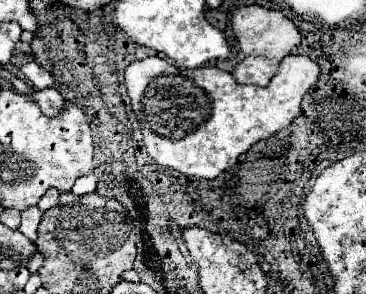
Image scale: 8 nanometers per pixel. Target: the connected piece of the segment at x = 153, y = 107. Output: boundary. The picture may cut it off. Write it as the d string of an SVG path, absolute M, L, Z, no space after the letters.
M158 56L136 60L124 70L128 96L132 100L132 110L140 122L142 138L150 158L160 160L160 166L164 168L174 168L182 174L198 178L216 178L226 168L230 168L240 154L248 152L252 144L266 140L278 130L286 128L300 114L300 102L304 94L310 90L310 86L314 86L318 76L320 76L320 66L308 56L286 56L278 74L264 88L242 86L234 80L232 74L214 66L200 66L188 70L188 68L178 68Z

